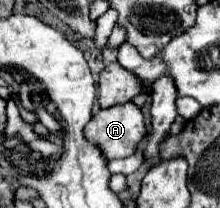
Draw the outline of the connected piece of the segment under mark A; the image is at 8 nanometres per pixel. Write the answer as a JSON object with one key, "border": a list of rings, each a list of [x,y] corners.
{"border":[[[122,103],[110,109],[100,109],[86,127],[86,139],[98,145],[102,155],[106,155],[106,161],[112,161],[130,157],[144,131],[142,111],[134,103]]]}

